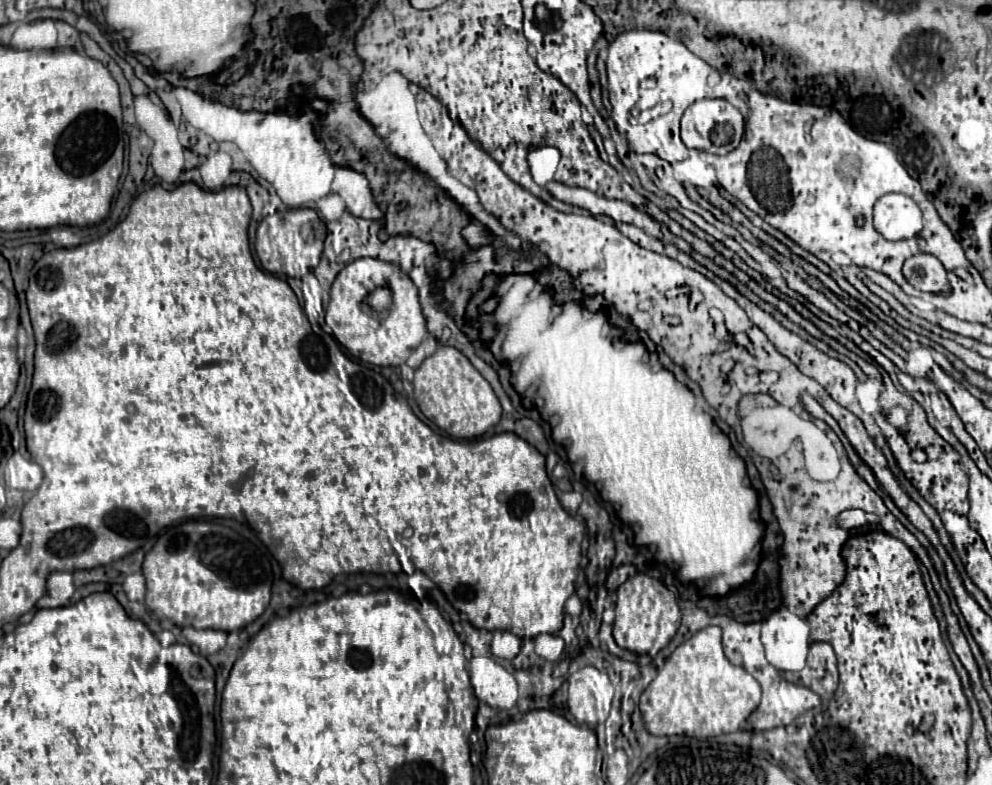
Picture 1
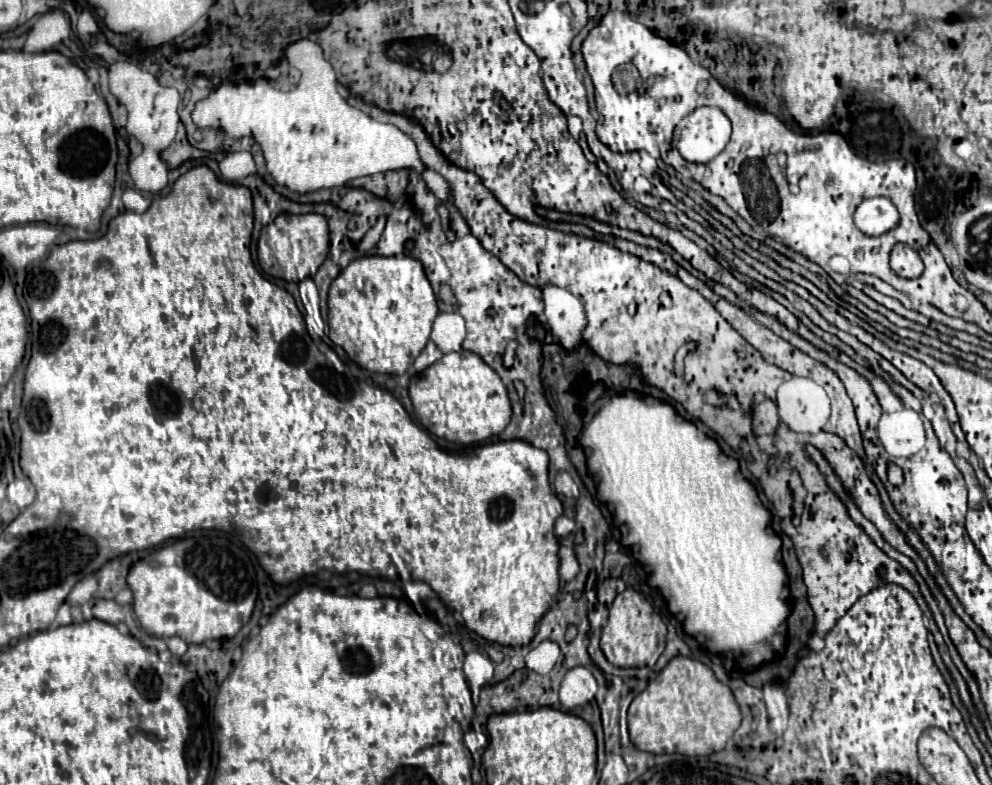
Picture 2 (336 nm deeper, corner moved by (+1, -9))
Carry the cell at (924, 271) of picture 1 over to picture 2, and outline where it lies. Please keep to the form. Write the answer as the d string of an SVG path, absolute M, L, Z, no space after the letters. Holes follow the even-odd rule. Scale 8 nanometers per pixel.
M896 244L890 252L890 268L902 276L902 278L916 278L922 274L924 264L916 250L912 250L908 244Z

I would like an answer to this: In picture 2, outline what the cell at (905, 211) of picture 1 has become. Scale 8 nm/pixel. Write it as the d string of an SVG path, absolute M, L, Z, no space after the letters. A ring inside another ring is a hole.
M868 198L856 208L854 224L868 236L880 236L898 224L898 210L888 198Z

